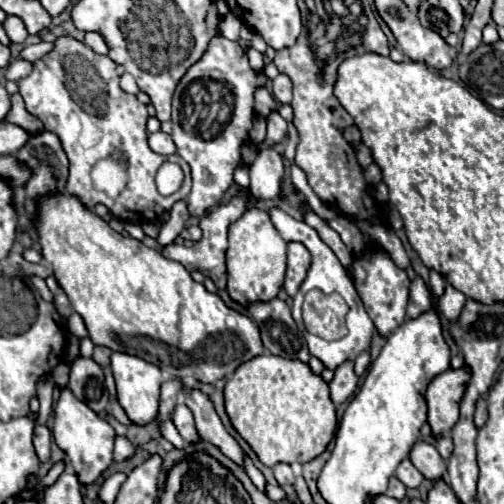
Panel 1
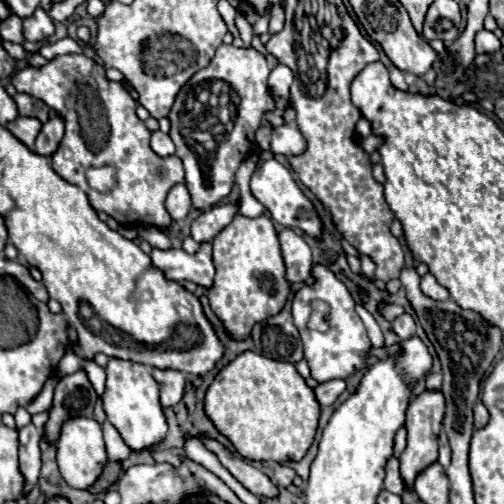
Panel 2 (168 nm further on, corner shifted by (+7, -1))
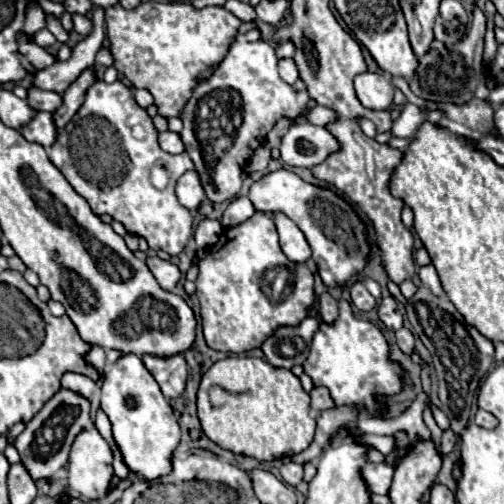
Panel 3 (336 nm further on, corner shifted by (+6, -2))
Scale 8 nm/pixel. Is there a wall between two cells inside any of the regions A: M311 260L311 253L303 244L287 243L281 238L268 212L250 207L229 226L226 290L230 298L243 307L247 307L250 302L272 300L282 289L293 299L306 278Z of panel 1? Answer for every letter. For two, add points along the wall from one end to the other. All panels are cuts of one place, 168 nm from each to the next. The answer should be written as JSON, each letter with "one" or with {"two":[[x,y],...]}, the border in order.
{"A":{"two":[[288,243],[285,266],[282,288]]}}

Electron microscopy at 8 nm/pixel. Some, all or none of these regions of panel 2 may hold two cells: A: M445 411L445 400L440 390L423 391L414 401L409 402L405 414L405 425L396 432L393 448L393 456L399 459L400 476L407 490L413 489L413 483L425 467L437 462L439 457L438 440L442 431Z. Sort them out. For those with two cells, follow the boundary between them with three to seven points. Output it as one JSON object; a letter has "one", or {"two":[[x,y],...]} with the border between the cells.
{"A":{"two":[[405,425],[407,438],[405,447],[398,456],[399,458]]}}

